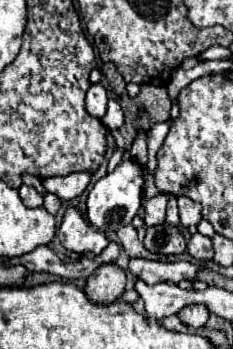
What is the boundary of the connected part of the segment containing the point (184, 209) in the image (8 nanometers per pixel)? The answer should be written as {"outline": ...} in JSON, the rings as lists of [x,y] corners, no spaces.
{"outline":[[[177,197],[177,205],[179,205],[179,219],[183,227],[189,225],[197,225],[201,221],[201,205],[191,201],[189,197]]]}

